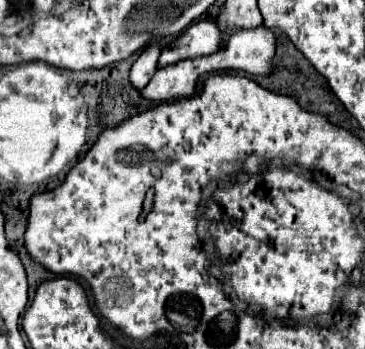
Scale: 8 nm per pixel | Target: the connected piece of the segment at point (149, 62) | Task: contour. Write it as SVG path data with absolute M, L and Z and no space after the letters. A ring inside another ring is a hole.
M153 42L151 46L147 46L147 48L141 52L141 56L139 56L137 62L133 64L131 76L129 76L129 80L131 80L131 84L133 84L135 88L141 90L141 88L145 88L145 86L149 84L151 76L153 76L155 70L157 70L159 56L161 56L161 46L159 46L157 42Z

